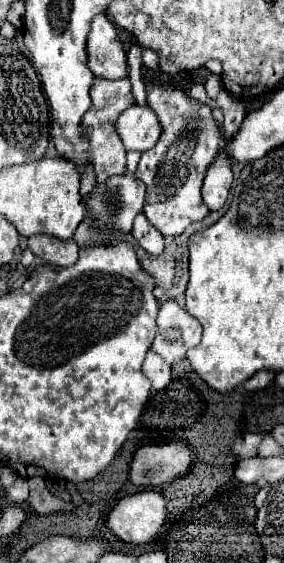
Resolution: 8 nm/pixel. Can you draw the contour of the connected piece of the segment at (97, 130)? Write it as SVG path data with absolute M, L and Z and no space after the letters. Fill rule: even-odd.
M95 76L91 84L91 108L87 116L83 118L83 126L89 132L91 138L91 162L95 166L97 182L107 182L111 176L125 174L125 148L123 142L115 130L115 122L123 110L135 104L135 98L131 94L131 82L129 78L119 78L119 80L105 80Z

